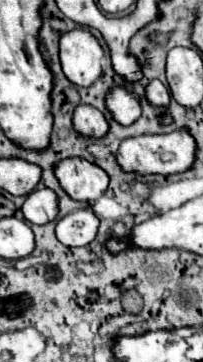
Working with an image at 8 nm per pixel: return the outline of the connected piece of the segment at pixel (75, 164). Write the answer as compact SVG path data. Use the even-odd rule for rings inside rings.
M81 157L65 159L63 173L59 165L55 167L55 175L59 177L61 187L67 191L67 195L83 203L93 203L109 187L109 175L99 165Z

